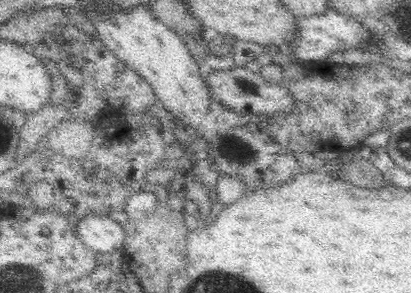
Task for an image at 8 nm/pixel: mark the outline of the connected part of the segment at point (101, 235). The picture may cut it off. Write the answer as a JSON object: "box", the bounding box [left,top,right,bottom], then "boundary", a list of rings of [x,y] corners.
{"box":[76,214,125,255],"boundary":[[[89,214],[77,219],[76,229],[77,237],[81,237],[81,241],[87,247],[91,247],[99,253],[109,253],[109,255],[121,253],[125,239],[121,218]]]}

